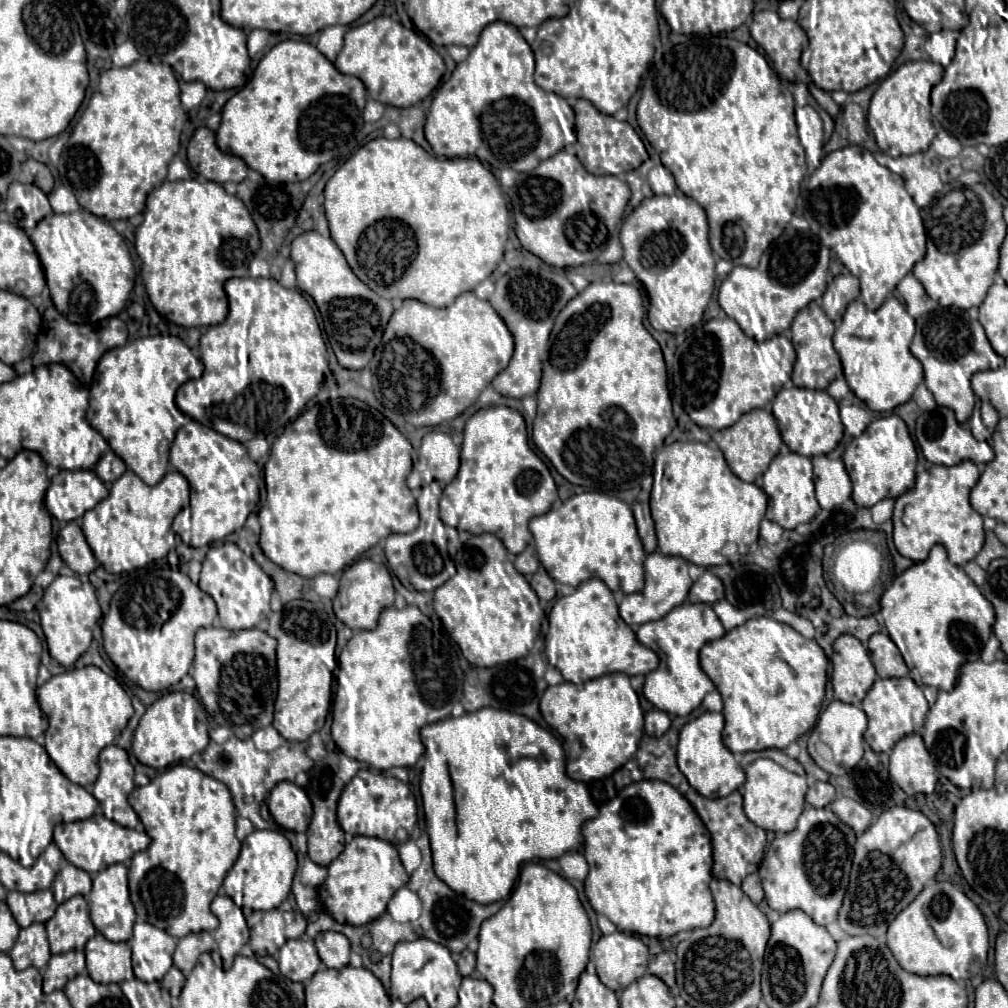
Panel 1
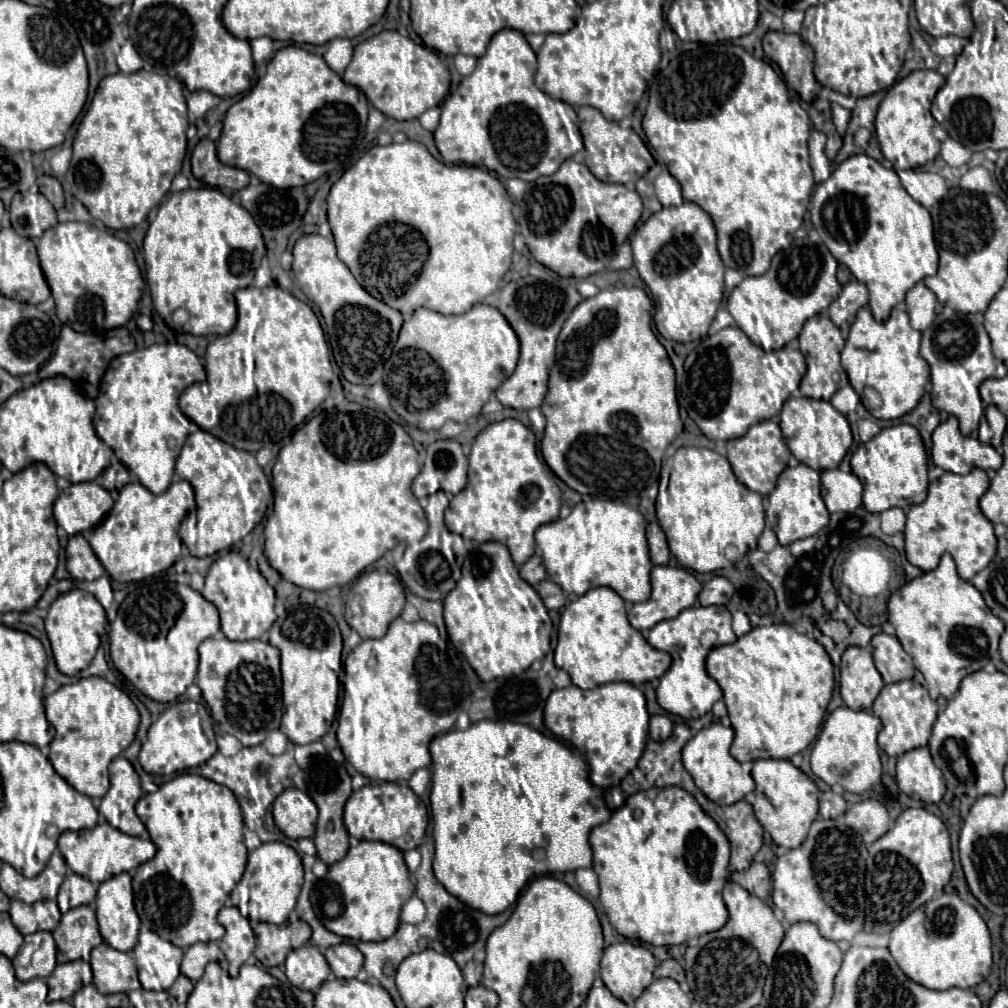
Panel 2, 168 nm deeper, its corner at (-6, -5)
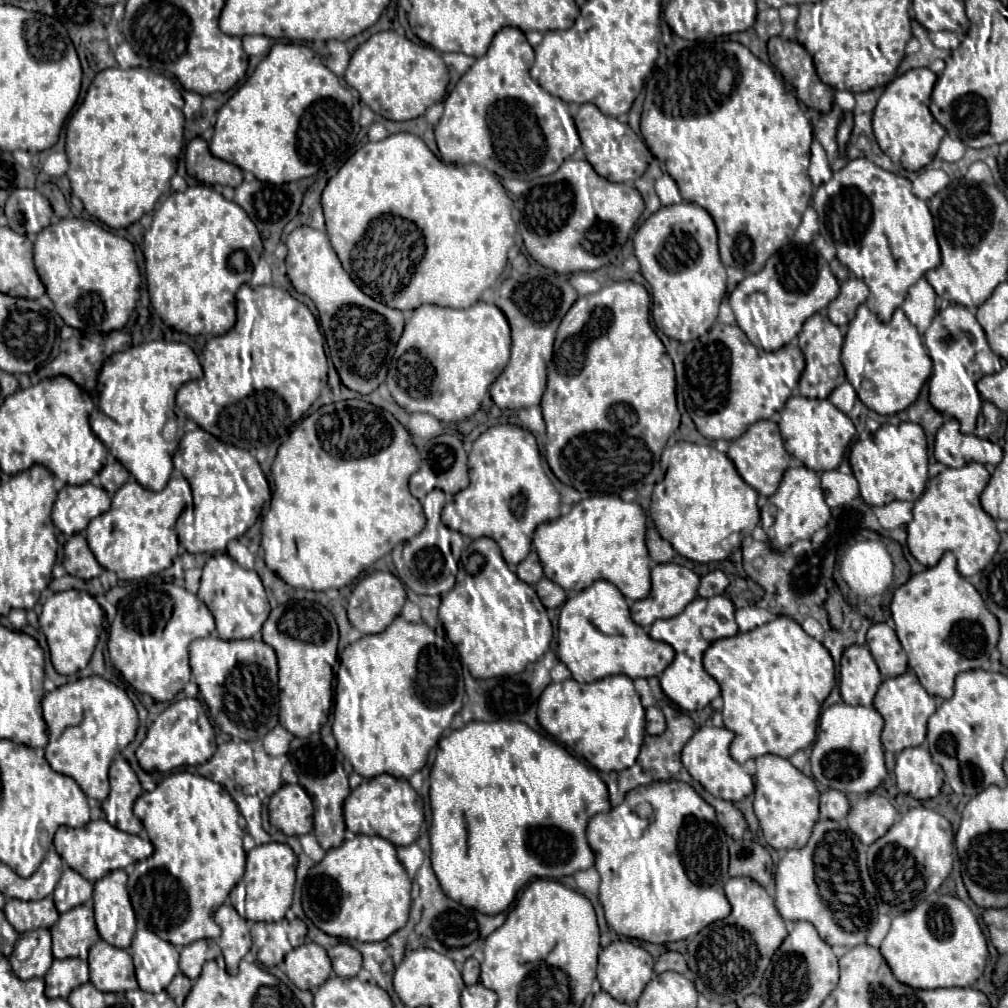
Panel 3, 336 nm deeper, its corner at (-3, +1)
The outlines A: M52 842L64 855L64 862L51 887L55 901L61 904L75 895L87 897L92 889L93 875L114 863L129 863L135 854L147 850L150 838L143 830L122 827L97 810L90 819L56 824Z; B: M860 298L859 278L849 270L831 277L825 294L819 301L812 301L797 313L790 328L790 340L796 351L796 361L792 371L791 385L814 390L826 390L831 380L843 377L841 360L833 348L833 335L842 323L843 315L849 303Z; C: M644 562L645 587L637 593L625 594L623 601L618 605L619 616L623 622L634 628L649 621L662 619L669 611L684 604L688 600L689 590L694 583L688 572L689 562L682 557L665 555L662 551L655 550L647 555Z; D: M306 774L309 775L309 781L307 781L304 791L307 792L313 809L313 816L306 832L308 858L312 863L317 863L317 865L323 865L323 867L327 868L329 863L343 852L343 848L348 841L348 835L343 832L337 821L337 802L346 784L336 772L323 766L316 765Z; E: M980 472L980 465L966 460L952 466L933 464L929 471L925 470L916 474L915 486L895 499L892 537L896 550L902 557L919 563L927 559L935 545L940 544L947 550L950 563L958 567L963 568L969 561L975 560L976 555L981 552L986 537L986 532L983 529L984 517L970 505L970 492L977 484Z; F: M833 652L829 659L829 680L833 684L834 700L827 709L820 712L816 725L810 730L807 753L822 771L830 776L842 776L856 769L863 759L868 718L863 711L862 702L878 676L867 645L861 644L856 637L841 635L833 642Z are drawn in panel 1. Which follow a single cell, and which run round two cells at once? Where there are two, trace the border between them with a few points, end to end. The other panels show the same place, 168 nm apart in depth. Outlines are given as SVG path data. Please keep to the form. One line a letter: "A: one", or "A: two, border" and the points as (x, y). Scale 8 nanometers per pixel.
A: two, border (64, 861), (71, 862), (92, 875)
B: two, border (819, 301), (818, 303), (826, 316), (836, 326)
C: one
D: one
E: one
F: two, border (834, 698), (855, 704), (861, 708)

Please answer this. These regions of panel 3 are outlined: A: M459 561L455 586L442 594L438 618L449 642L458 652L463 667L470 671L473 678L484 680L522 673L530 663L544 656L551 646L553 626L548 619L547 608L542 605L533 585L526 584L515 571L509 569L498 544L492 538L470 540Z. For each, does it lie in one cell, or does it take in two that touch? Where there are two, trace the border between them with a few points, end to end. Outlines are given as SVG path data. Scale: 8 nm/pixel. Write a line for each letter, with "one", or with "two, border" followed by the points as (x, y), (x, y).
A: one

